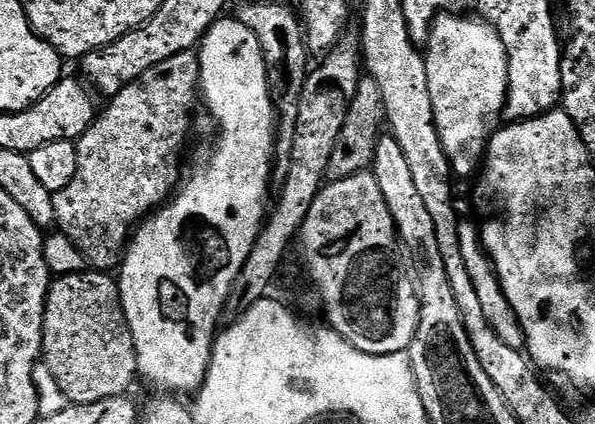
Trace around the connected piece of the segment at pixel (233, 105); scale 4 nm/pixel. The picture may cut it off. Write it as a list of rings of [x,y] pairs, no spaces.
[[[220,19],[203,37],[197,49],[199,59],[199,88],[201,90],[201,101],[207,104],[209,112],[215,116],[215,125],[219,128],[219,138],[215,141],[215,150],[211,153],[207,165],[199,165],[191,173],[191,178],[186,178],[185,184],[178,190],[177,195],[172,196],[167,204],[162,206],[154,215],[146,218],[136,228],[129,244],[125,250],[125,256],[121,261],[121,268],[117,273],[119,282],[119,294],[121,303],[125,311],[125,319],[129,323],[129,331],[133,335],[133,343],[137,351],[137,363],[139,364],[140,374],[149,380],[155,381],[155,385],[167,395],[183,395],[179,393],[198,394],[203,388],[203,380],[207,377],[207,372],[211,366],[212,350],[215,347],[217,328],[215,324],[221,321],[221,314],[227,300],[231,294],[231,288],[235,286],[235,281],[241,275],[241,269],[245,267],[245,259],[253,251],[253,243],[257,239],[260,229],[265,220],[265,210],[267,205],[267,181],[272,180],[272,158],[275,155],[275,136],[276,136],[276,111],[271,98],[271,87],[267,82],[265,59],[262,57],[261,43],[257,35],[250,30],[249,26],[237,21],[236,19]]]

